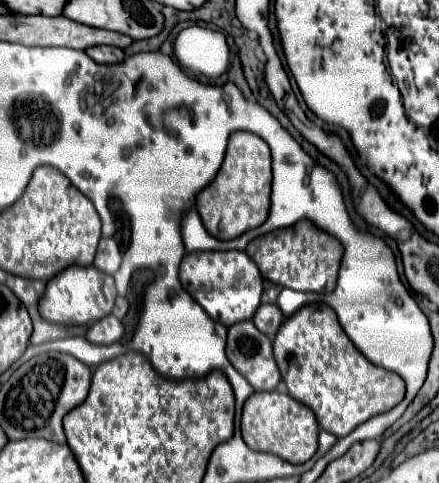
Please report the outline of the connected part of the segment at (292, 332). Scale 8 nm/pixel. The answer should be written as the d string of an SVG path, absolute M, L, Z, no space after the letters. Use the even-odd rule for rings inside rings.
M325 303L305 305L291 317L285 317L285 323L281 323L281 331L277 331L277 337L273 341L273 355L281 371L281 379L285 381L289 389L289 395L301 401L303 405L311 407L321 429L325 429L327 433L333 433L335 437L349 435L357 425L365 423L373 415L393 409L405 397L403 379L397 373L391 373L367 361L365 355L357 351L357 347L341 329L335 311Z

